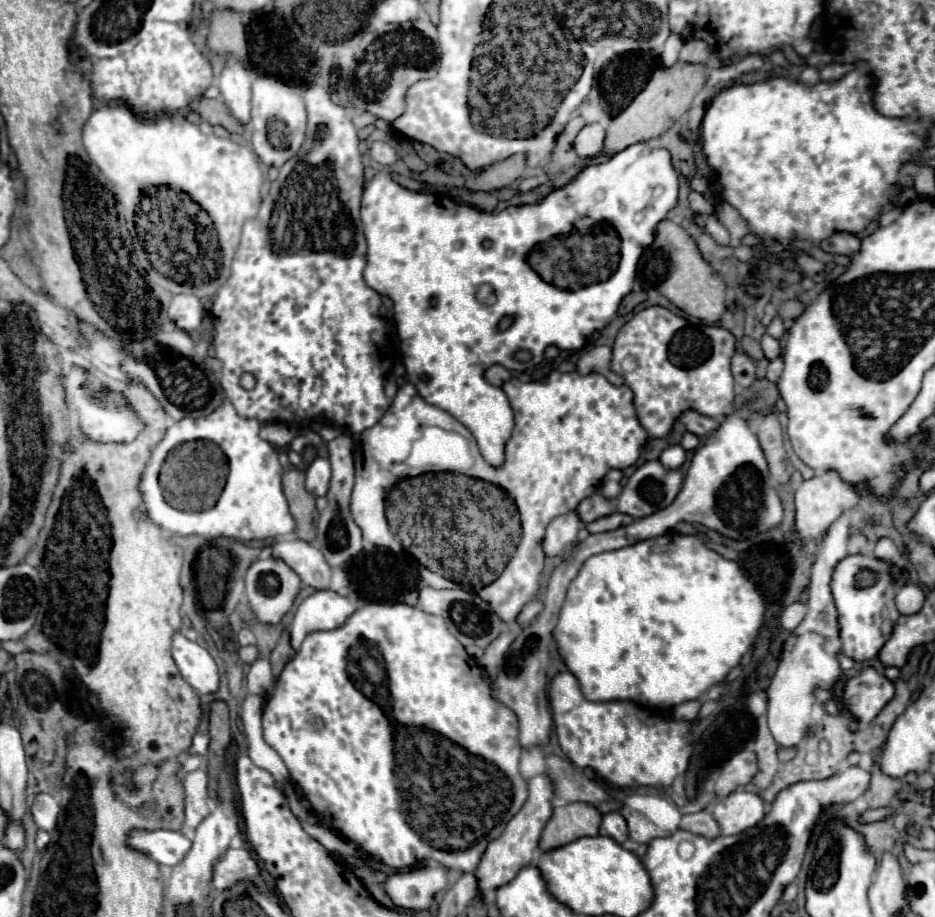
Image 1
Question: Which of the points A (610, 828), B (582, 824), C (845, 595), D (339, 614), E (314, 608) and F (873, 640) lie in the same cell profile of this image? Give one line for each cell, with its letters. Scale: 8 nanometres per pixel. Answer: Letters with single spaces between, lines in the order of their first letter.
A
B
C F
D E

